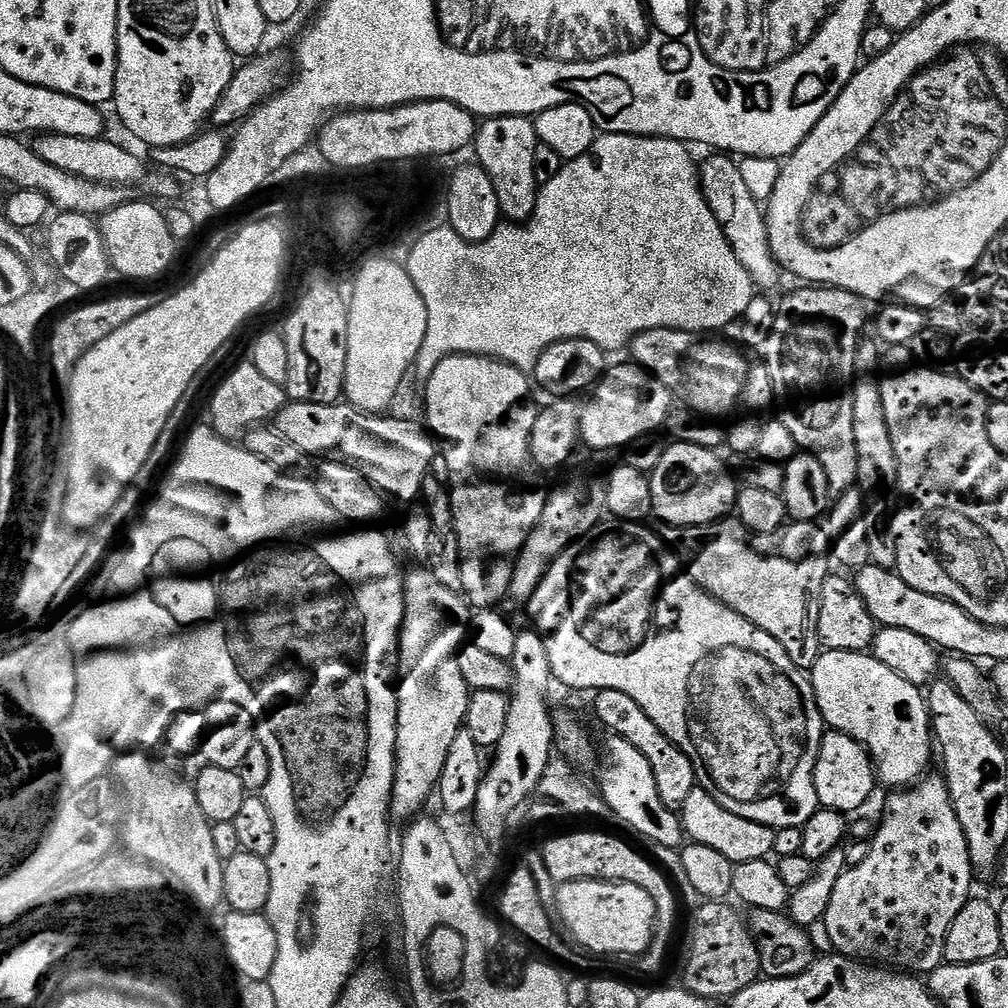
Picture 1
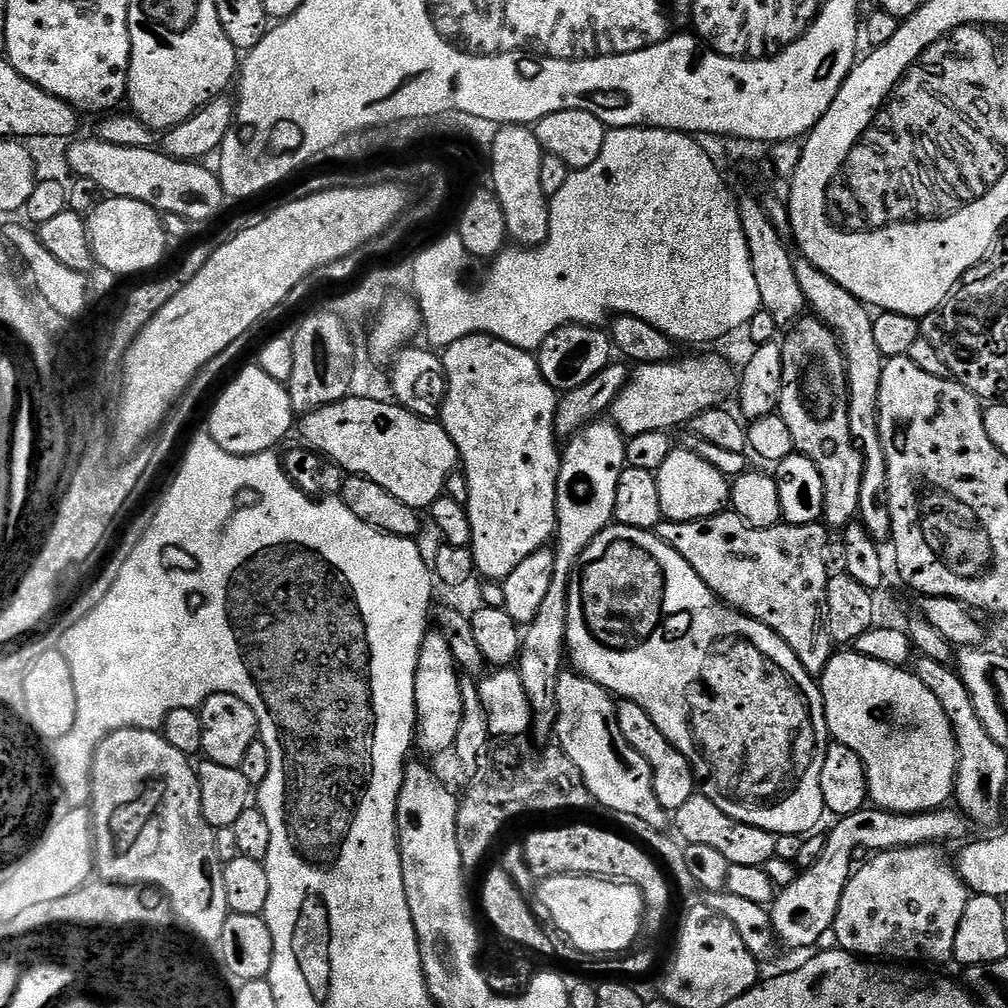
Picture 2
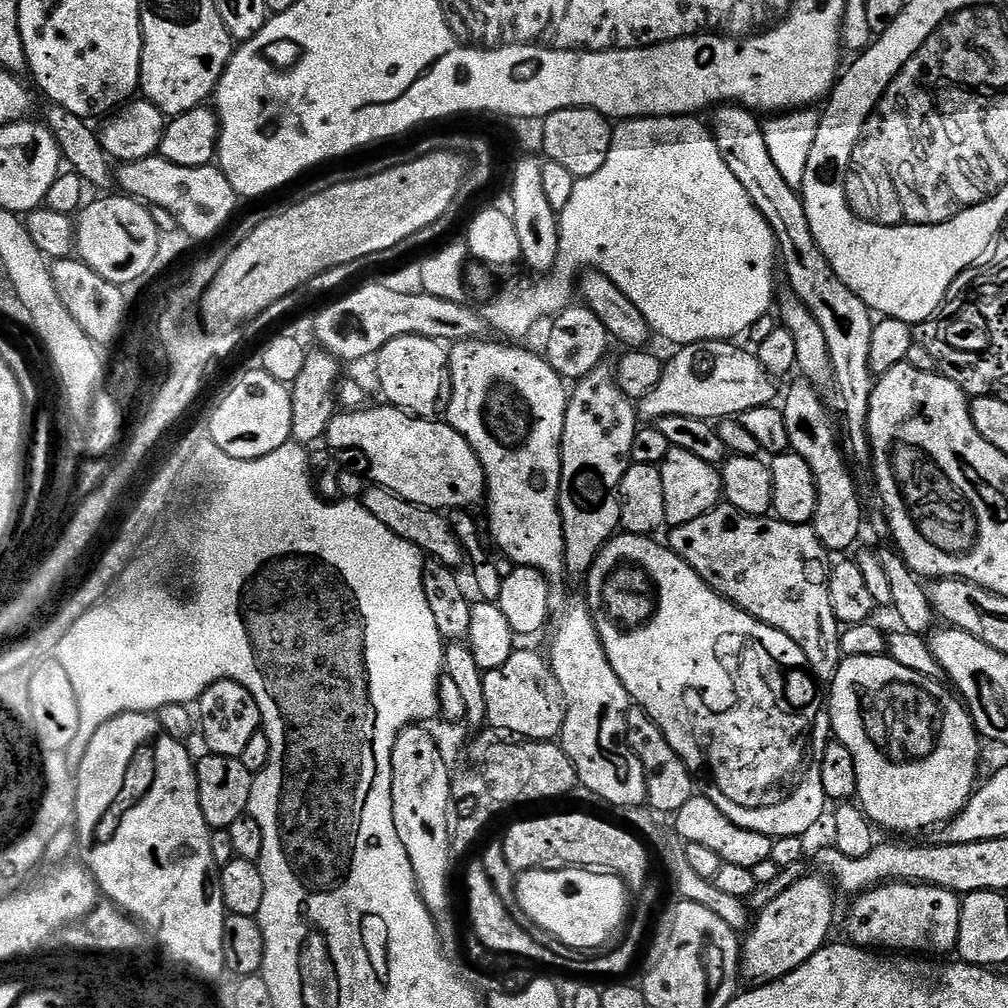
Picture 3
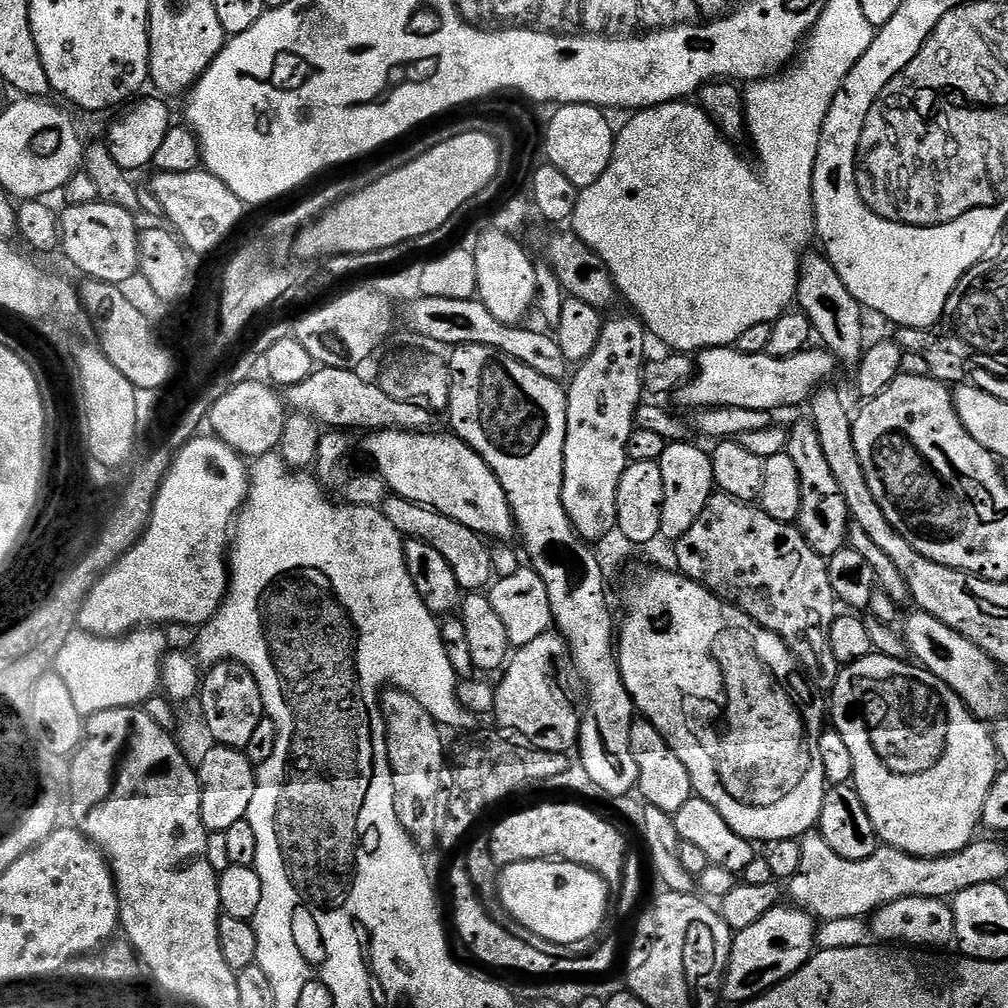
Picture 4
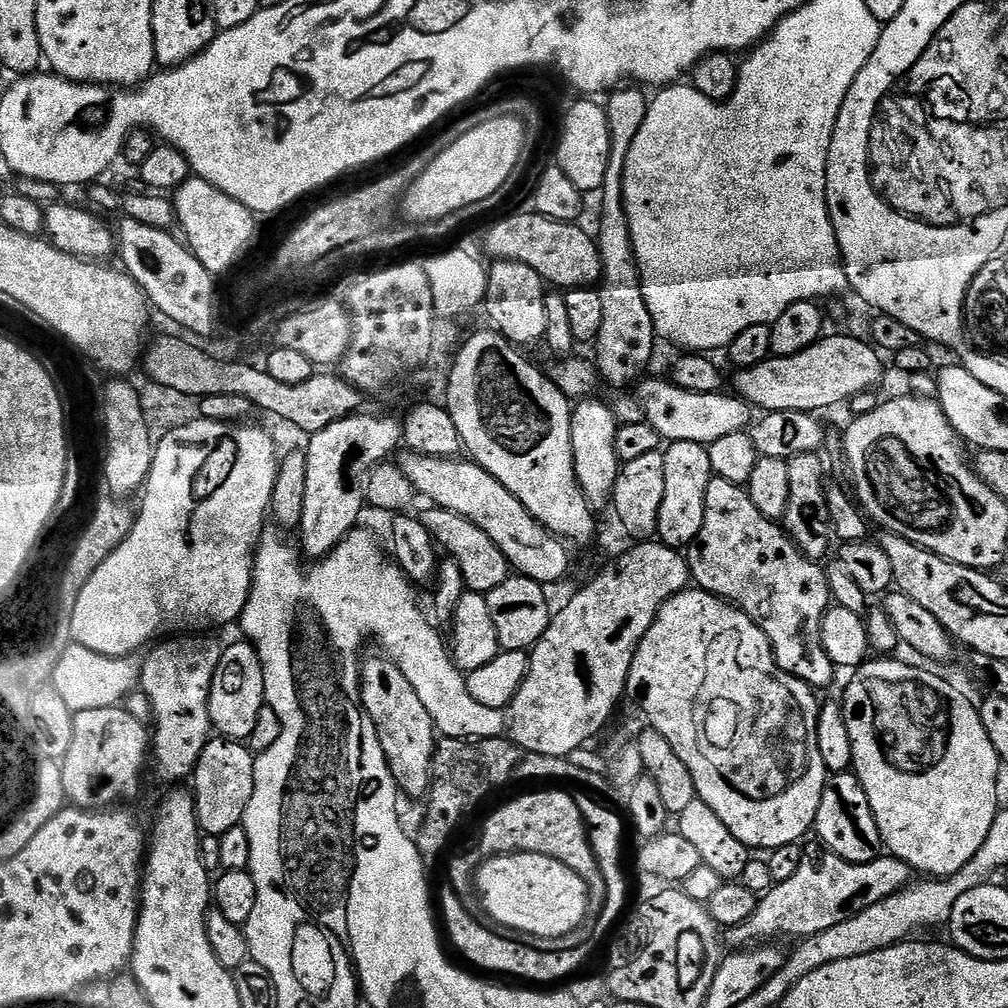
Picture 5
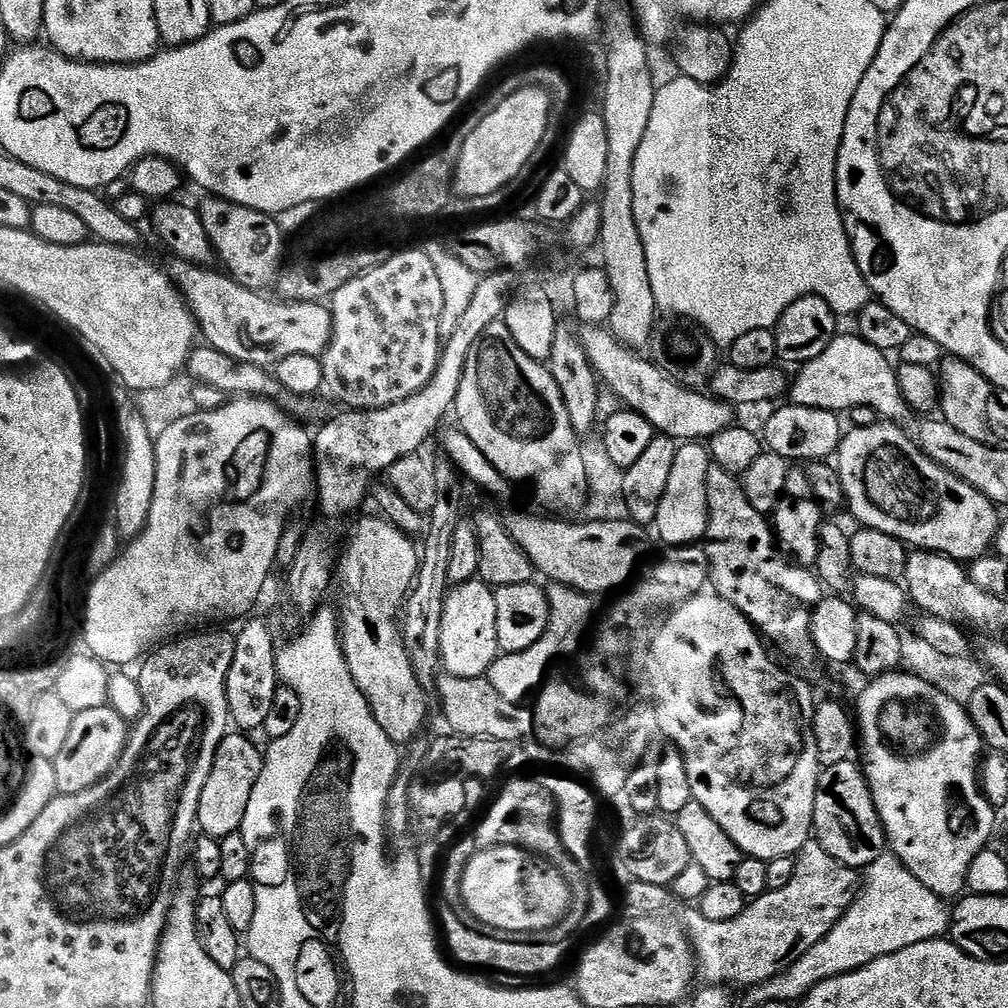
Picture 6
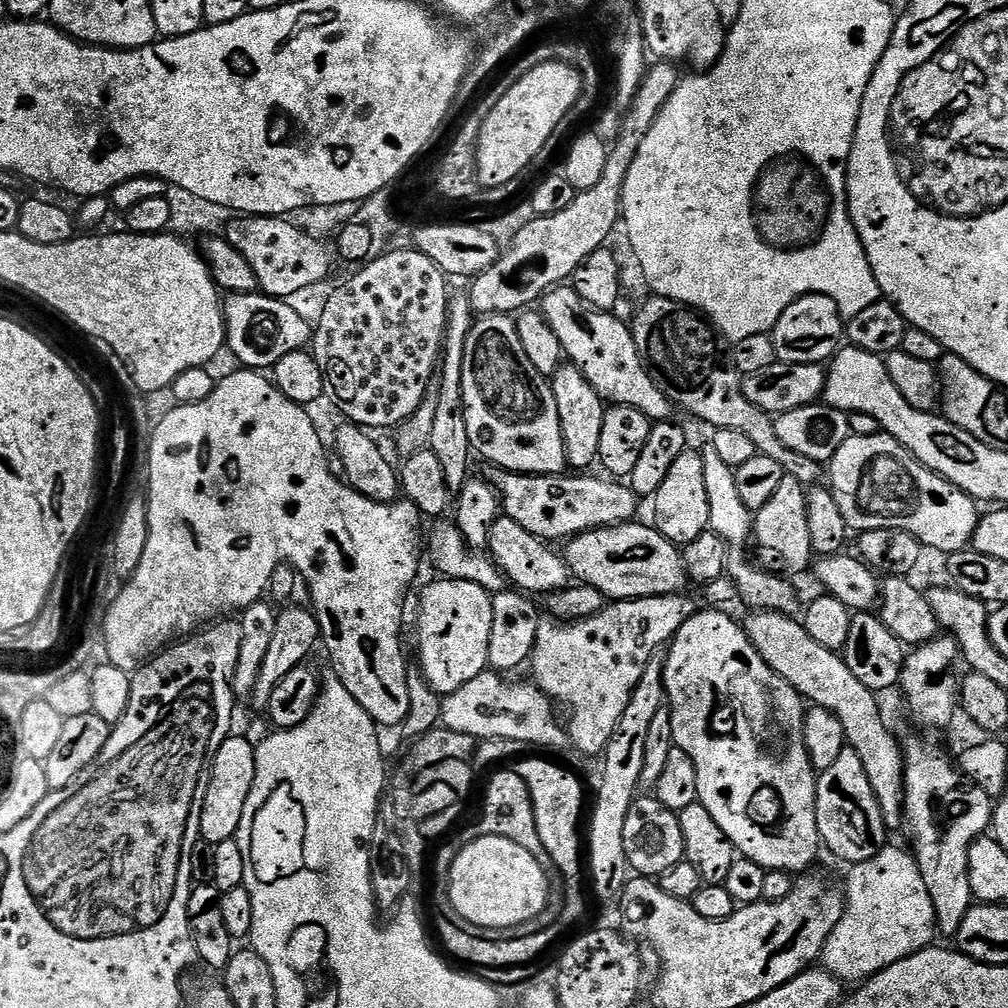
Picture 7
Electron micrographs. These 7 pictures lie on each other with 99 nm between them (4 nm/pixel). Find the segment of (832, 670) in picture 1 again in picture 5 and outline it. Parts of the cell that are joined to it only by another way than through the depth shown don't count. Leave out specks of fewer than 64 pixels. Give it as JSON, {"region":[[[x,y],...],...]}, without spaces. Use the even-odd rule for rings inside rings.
{"region":[[[872,658],[860,665],[851,673],[852,681],[844,692],[842,707],[846,718],[846,730],[850,730],[850,746],[852,747],[852,768],[859,778],[862,788],[869,799],[873,816],[877,820],[881,832],[881,842],[891,855],[917,873],[925,872],[928,878],[947,878],[953,876],[966,862],[982,850],[982,842],[990,834],[990,826],[994,826],[994,818],[1000,804],[1000,792],[996,789],[996,779],[1000,776],[1002,765],[994,750],[994,742],[990,742],[990,734],[986,734],[986,726],[982,726],[982,718],[977,705],[959,694],[959,691],[942,678],[928,674],[924,669],[902,665],[897,658]]]}

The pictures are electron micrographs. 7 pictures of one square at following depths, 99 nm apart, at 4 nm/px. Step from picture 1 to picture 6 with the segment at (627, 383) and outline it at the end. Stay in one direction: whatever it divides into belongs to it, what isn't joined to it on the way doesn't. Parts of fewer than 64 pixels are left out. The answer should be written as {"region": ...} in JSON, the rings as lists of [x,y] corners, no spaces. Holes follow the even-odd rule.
{"region":[[[860,335],[836,336],[810,362],[799,365],[800,372],[790,380],[791,403],[807,408],[821,408],[837,414],[851,413],[858,406],[870,406],[888,422],[904,422],[910,416],[908,403],[902,398],[896,381],[896,368],[885,353],[876,349]]]}

